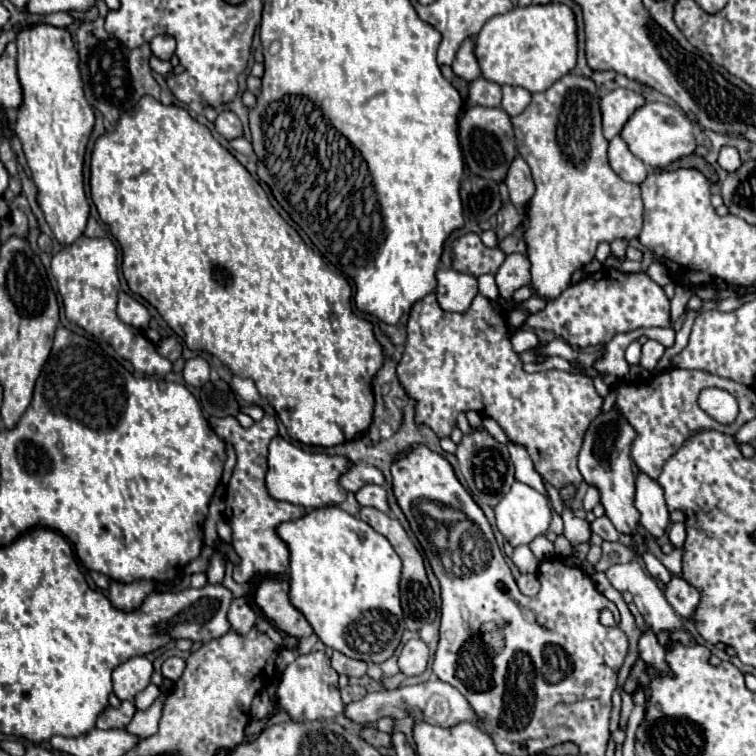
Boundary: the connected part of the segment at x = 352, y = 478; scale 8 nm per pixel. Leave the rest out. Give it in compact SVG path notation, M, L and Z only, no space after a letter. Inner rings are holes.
M368 463L350 465L348 471L340 475L340 487L352 493L368 483L376 483L376 485L384 483L384 475L374 465L368 465Z

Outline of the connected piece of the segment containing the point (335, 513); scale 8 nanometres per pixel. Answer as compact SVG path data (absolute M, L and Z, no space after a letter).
M338 507L312 509L300 519L280 523L276 533L290 551L290 603L306 617L318 639L346 657L360 659L364 663L378 665L390 659L402 639L406 623L398 591L402 561L388 539L376 533L362 519L348 515Z

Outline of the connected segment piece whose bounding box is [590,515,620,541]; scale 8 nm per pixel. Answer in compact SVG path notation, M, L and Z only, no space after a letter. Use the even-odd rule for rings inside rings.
M606 515L600 517L600 519L596 519L590 527L592 527L592 531L594 531L596 535L600 535L600 537L606 539L606 541L618 541L618 539L620 539L618 531L614 529L614 525L610 523L610 519L608 519Z

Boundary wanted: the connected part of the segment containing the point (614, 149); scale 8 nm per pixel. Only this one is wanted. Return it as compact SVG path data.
M616 135L612 141L610 141L610 147L608 147L608 161L610 161L610 167L614 169L614 173L628 181L628 183L636 183L640 185L646 175L648 175L648 169L646 165L628 151L626 143Z

